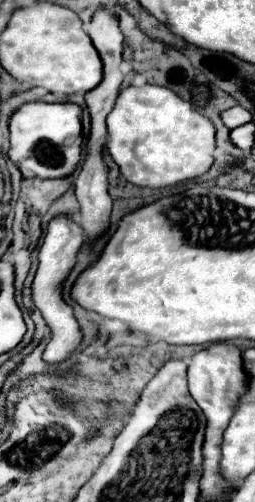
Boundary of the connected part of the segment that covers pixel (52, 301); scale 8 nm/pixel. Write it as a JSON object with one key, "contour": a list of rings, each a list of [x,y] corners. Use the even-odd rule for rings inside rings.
{"contour":[[[55,216],[47,226],[47,234],[45,234],[43,246],[39,250],[39,270],[33,280],[33,302],[39,308],[39,312],[43,314],[45,322],[51,330],[51,342],[47,344],[45,354],[43,354],[43,360],[49,364],[59,364],[65,358],[69,358],[69,354],[83,340],[79,324],[73,316],[73,308],[67,306],[61,298],[61,284],[63,284],[65,276],[69,274],[69,270],[73,268],[75,256],[77,256],[81,244],[83,244],[83,228],[81,228],[79,220],[71,218],[71,216]]]}

